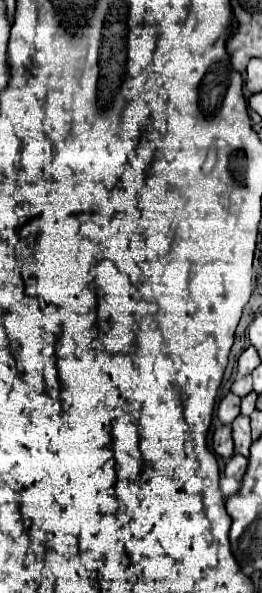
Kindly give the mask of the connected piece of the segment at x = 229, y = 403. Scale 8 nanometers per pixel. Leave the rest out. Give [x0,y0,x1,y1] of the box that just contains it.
[216,392,240,424]

